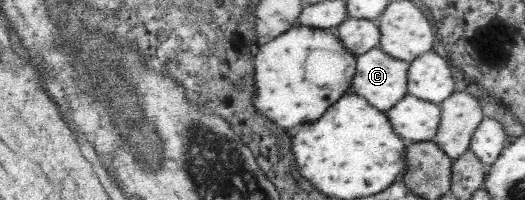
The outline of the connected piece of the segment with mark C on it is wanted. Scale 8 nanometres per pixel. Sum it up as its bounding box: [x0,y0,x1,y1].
[351,47,411,112]

